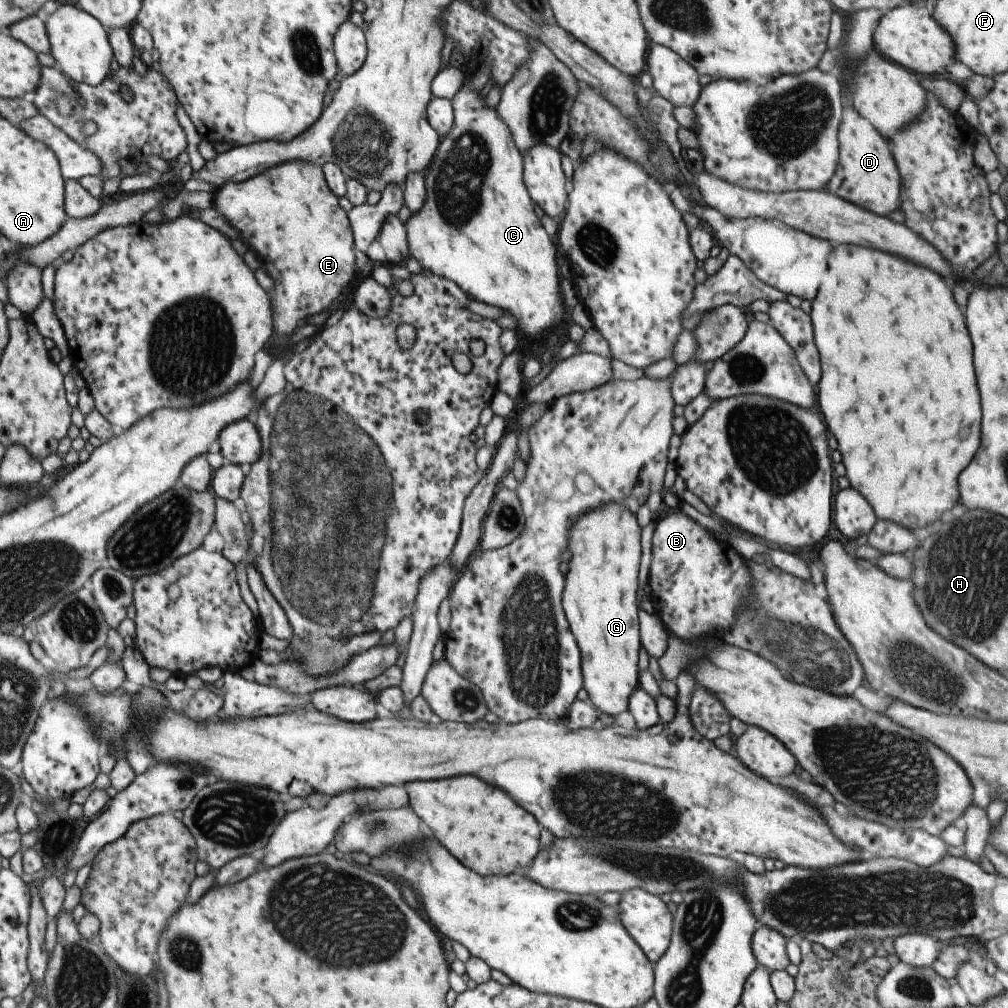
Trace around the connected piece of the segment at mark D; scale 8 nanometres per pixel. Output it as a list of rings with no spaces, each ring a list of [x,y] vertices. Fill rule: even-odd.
[[[847,101],[842,102],[842,114],[837,128],[838,160],[835,172],[826,182],[827,192],[853,202],[869,212],[891,214],[899,208],[901,181],[893,160],[889,142]]]

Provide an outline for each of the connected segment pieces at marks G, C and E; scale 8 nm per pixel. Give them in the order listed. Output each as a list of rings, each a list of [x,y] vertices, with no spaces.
[[[603,506],[583,514],[569,532],[569,570],[561,606],[580,654],[582,688],[594,708],[619,716],[637,686],[637,566],[639,526],[621,506]]]
[[[471,72],[466,73],[461,88],[451,100],[454,116],[453,124],[449,132],[444,137],[440,137],[432,161],[422,172],[426,192],[425,202],[415,214],[409,216],[404,224],[408,251],[410,256],[420,264],[422,270],[429,270],[431,274],[437,274],[437,276],[455,282],[467,296],[471,296],[477,302],[483,302],[483,304],[489,304],[489,306],[495,306],[495,308],[503,310],[509,318],[515,320],[515,328],[517,328],[519,334],[529,336],[529,338],[541,338],[543,334],[547,334],[555,328],[561,328],[563,322],[565,322],[565,306],[563,306],[563,298],[561,298],[561,292],[559,292],[559,276],[557,276],[559,274],[559,250],[554,237],[545,232],[539,218],[535,216],[533,202],[523,184],[522,156],[513,144],[513,138],[511,138],[511,132],[509,132],[507,124],[501,122],[501,116],[495,114],[495,108],[489,108],[485,105],[485,96],[481,95],[481,90],[474,91],[469,87],[471,80],[468,77],[470,74]]]
[[[281,162],[277,166],[271,166],[267,172],[261,172],[259,176],[248,178],[242,183],[223,184],[219,190],[211,193],[212,207],[221,212],[221,216],[227,218],[227,222],[231,222],[231,228],[239,232],[249,230],[247,244],[251,246],[255,258],[261,260],[265,272],[273,280],[269,302],[273,310],[271,320],[275,336],[289,336],[303,318],[325,310],[353,280],[356,272],[354,244],[346,212],[339,206],[338,197],[329,190],[323,178],[322,168],[315,166],[313,162]]]

